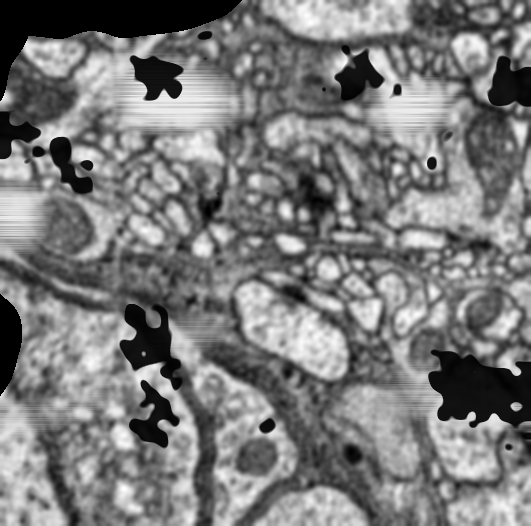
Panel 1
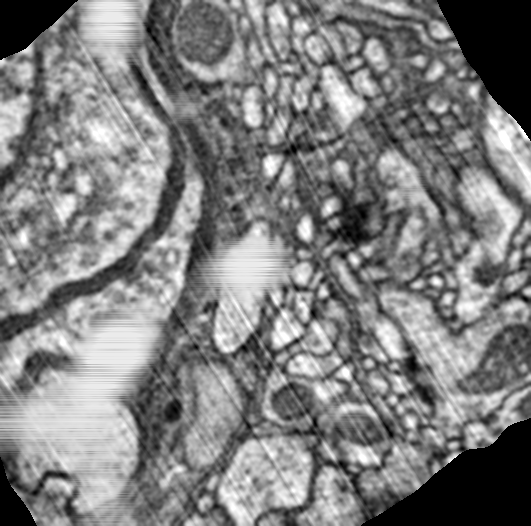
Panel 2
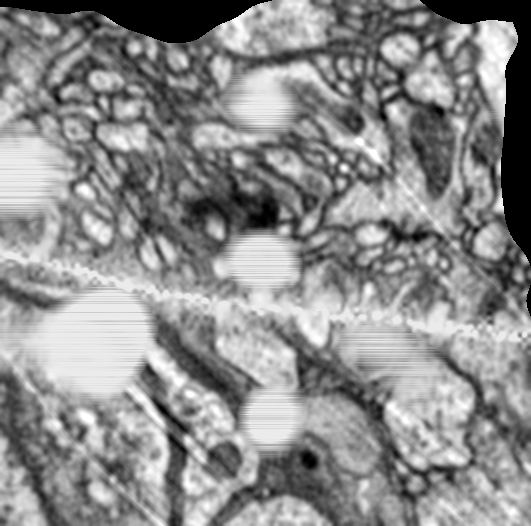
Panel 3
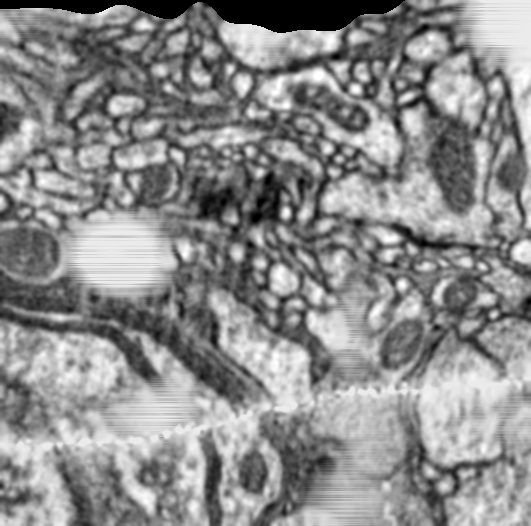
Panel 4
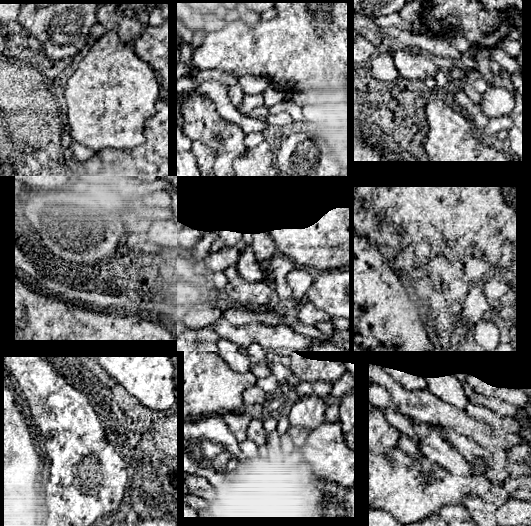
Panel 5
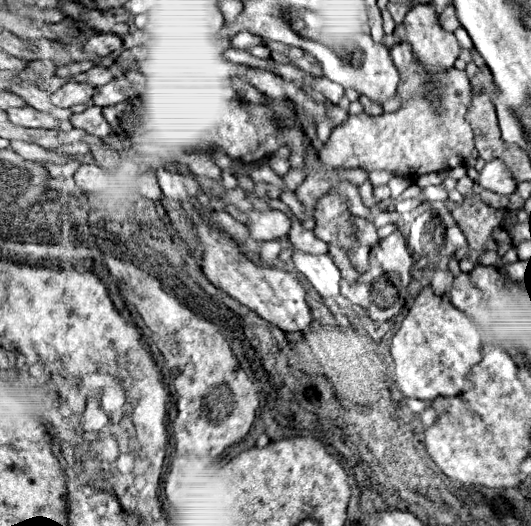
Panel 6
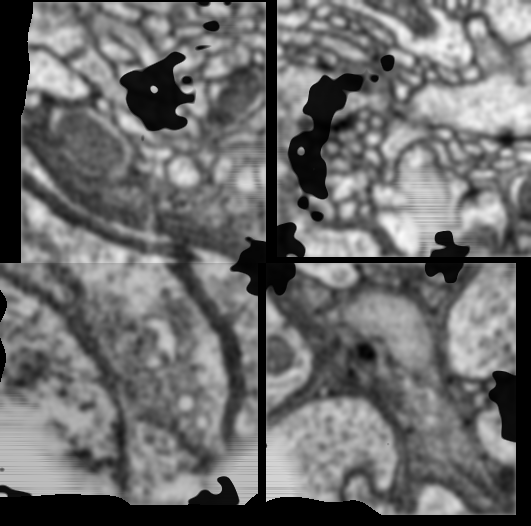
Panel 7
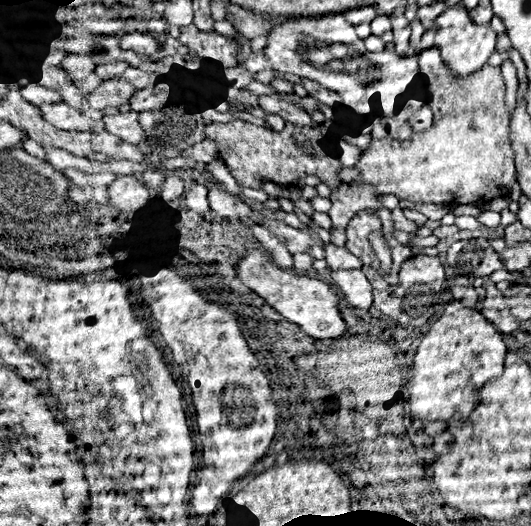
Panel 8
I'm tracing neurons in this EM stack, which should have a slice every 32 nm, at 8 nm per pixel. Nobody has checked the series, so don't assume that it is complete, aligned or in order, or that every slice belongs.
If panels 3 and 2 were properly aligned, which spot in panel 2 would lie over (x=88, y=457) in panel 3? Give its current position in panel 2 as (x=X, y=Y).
(x=52, y=208)

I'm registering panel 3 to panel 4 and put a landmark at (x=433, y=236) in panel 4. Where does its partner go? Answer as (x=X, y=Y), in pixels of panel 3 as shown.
(x=411, y=227)

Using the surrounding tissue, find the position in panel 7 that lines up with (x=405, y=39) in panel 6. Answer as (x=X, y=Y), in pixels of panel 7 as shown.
(x=481, y=11)

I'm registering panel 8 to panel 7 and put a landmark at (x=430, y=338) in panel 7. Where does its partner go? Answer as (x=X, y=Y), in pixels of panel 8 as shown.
(x=399, y=379)

